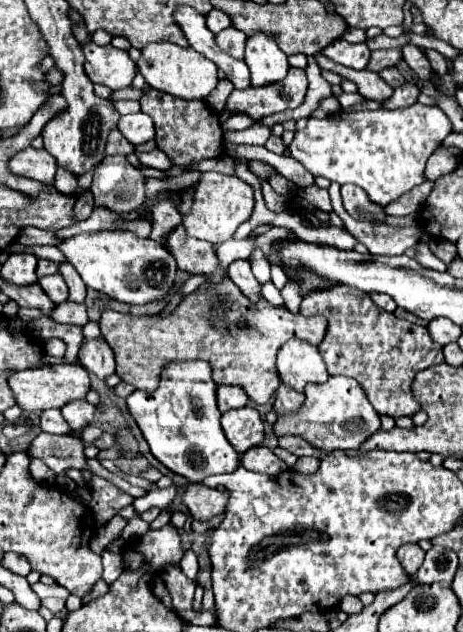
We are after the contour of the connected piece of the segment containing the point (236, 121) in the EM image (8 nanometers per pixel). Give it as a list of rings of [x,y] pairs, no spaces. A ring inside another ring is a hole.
[[[234,114],[234,116],[226,118],[220,126],[222,126],[224,132],[226,132],[226,130],[244,130],[244,128],[252,126],[252,122],[254,122],[254,120],[250,120],[248,116],[238,116],[238,114]]]

